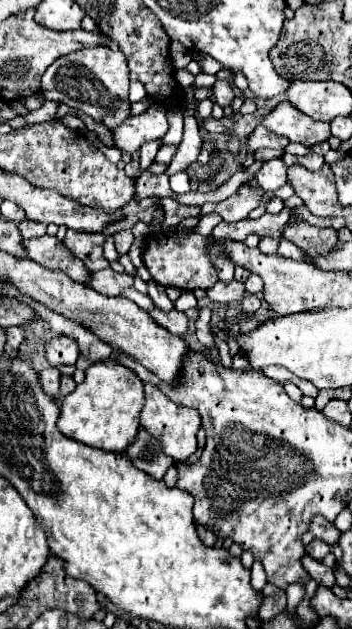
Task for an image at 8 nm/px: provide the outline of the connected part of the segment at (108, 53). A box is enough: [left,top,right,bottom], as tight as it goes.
[41,47,131,131]

